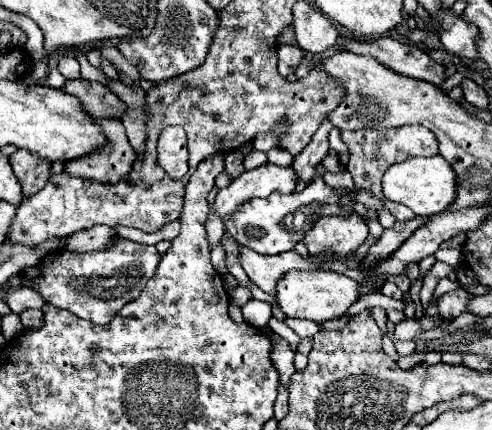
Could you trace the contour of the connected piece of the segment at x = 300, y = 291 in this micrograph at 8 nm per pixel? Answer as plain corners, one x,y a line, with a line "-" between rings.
288,272
280,278
276,302
288,318
306,318
316,324
342,318
348,308
358,300
358,282
338,272

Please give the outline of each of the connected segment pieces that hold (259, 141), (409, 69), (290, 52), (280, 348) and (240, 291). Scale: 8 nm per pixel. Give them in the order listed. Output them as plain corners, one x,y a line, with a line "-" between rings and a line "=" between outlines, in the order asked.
260,134
260,136
256,136
256,140
254,140
252,144
254,144
256,150
268,152
270,148
276,148
276,136
274,136
274,134
272,134
272,136
264,136
264,134
=
380,38
374,42
348,42
348,50
354,54
362,56
372,56
376,60
382,60
384,66
392,68
398,74
426,80
434,86
442,86
446,76
444,76
444,66
434,62
424,50
412,44
398,42
394,38
=
280,46
278,48
278,72
283,77
294,73
302,56
306,56
306,54
300,52
298,46
=
278,338
278,340
272,340
272,354
270,354
270,360
274,364
274,368
278,370
280,374
280,382
284,388
290,386
290,376
296,372
294,368
294,352
290,350
290,344
284,340
284,338
=
237,286
235,290
229,292
230,303
240,308
243,307
250,299
251,292
245,287

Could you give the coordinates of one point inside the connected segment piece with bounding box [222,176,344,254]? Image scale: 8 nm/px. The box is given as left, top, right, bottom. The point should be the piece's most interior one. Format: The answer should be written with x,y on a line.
259,224

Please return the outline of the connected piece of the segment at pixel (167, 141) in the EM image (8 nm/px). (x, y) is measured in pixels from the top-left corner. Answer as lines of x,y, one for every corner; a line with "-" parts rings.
180,126
166,128
158,136
158,164
172,178
180,178
186,174
186,158
184,158
184,130

